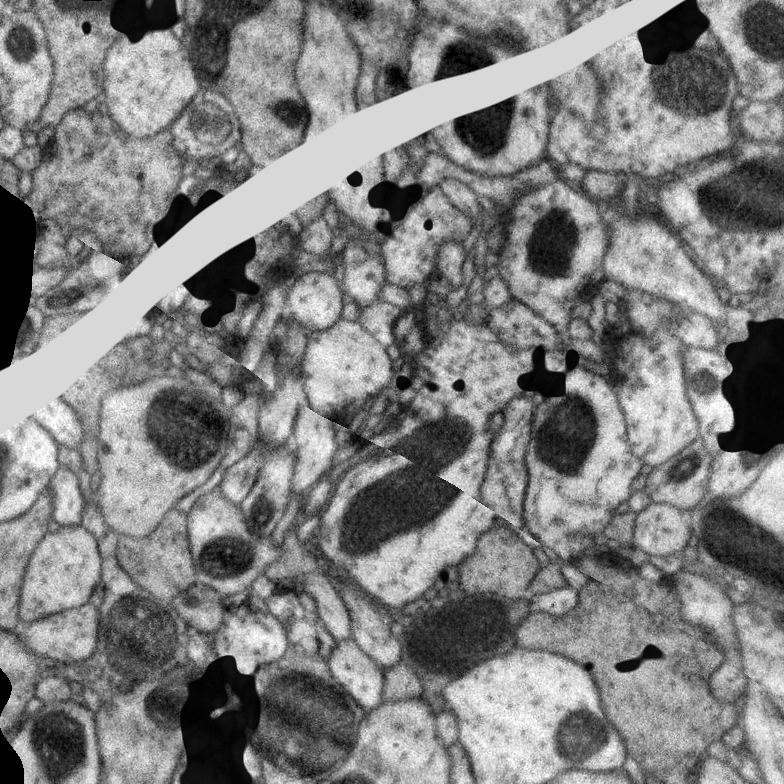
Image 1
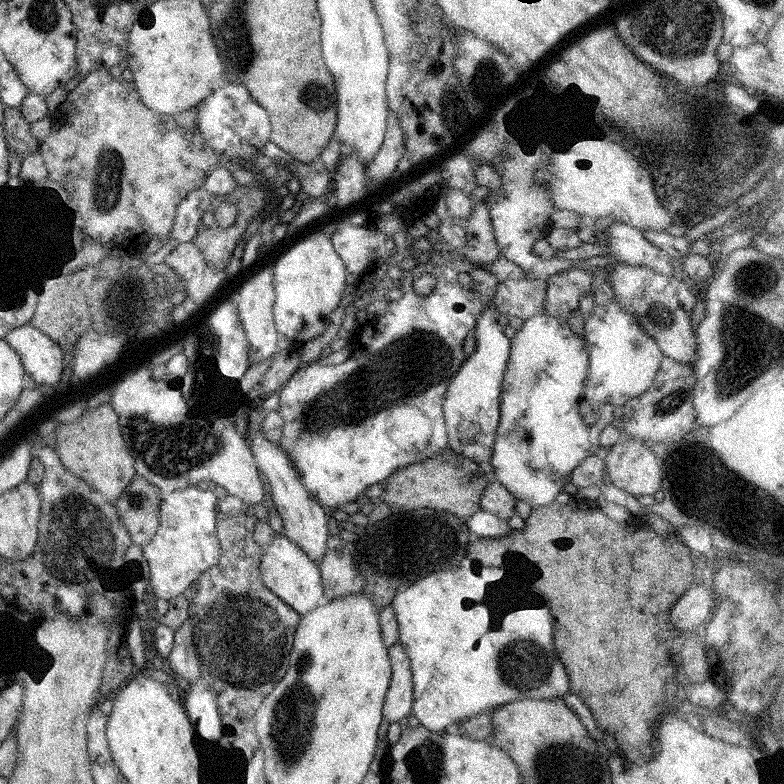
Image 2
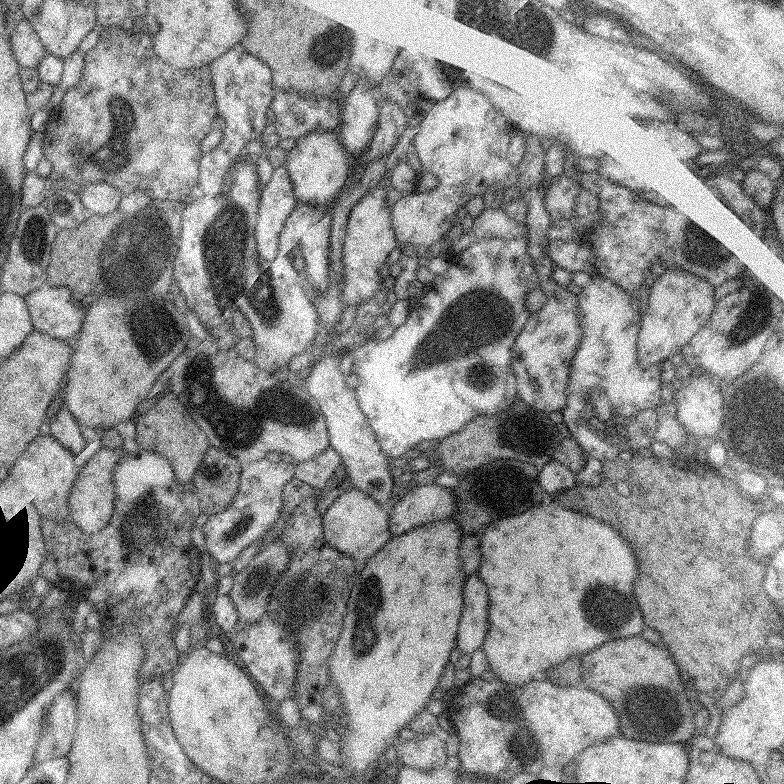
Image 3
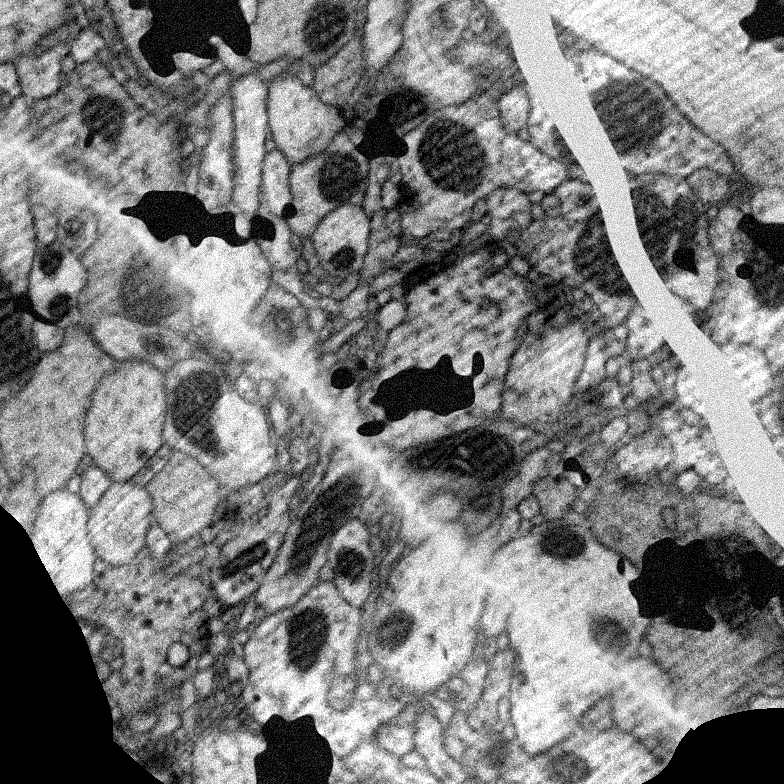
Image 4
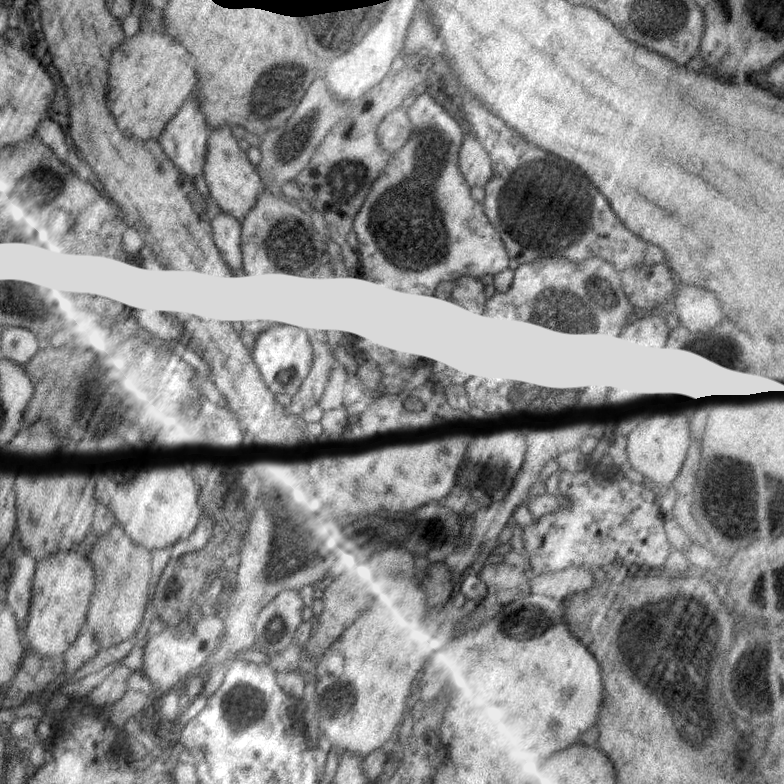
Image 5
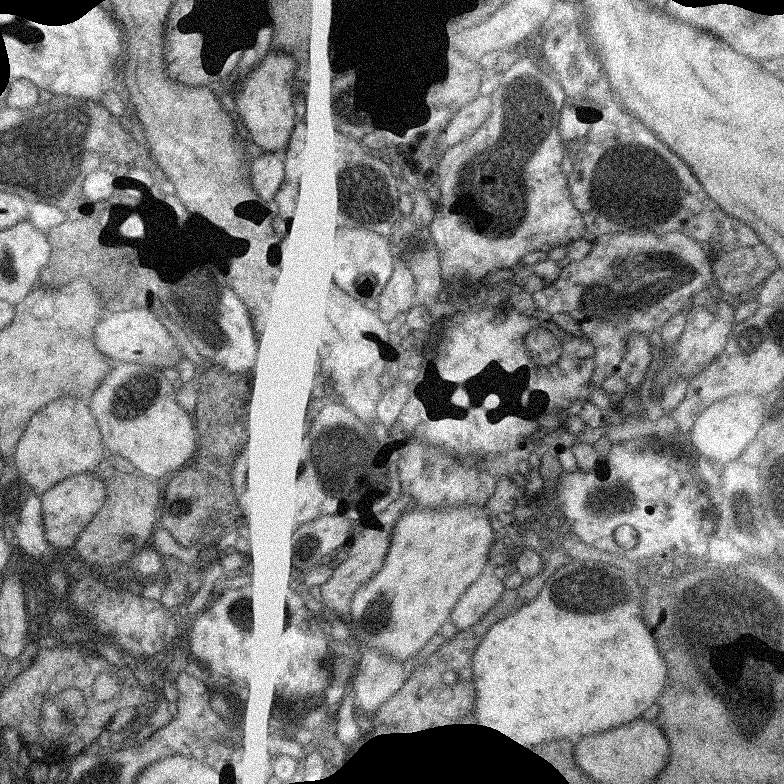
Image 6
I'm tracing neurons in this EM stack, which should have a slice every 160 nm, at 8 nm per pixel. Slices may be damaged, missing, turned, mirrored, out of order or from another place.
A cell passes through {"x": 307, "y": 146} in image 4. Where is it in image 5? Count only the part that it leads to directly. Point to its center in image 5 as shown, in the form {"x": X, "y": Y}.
{"x": 232, "y": 180}

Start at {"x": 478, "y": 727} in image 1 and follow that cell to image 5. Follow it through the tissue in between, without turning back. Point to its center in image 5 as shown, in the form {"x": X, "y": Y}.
{"x": 504, "y": 694}

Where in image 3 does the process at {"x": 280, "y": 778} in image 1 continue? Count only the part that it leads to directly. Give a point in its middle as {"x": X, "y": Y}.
{"x": 309, "y": 596}

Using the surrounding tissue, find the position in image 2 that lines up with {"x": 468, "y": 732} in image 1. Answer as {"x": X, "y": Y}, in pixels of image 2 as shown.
{"x": 397, "y": 644}

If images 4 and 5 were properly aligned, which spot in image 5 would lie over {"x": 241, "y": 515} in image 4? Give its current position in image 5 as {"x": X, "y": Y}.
{"x": 171, "y": 595}

